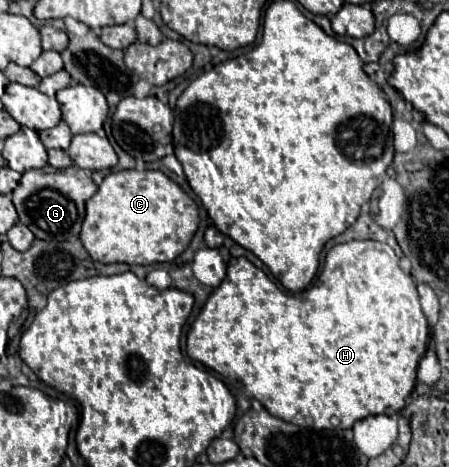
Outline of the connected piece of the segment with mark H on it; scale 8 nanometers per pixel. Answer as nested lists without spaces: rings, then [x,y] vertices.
[[[349,241],[329,249],[325,257],[325,267],[311,288],[291,294],[281,291],[261,269],[257,269],[245,257],[239,257],[237,263],[229,265],[227,277],[211,293],[203,311],[191,325],[187,333],[187,355],[191,359],[201,361],[206,368],[213,369],[218,375],[241,381],[244,393],[251,399],[257,399],[271,415],[279,419],[297,423],[301,427],[315,427],[315,429],[335,429],[335,419],[337,419],[339,429],[351,429],[353,423],[357,423],[359,419],[365,419],[367,415],[395,415],[405,407],[405,401],[415,387],[417,365],[427,351],[427,339],[429,339],[429,325],[419,305],[415,281],[409,273],[401,271],[399,257],[395,255],[395,251],[381,241]]]

